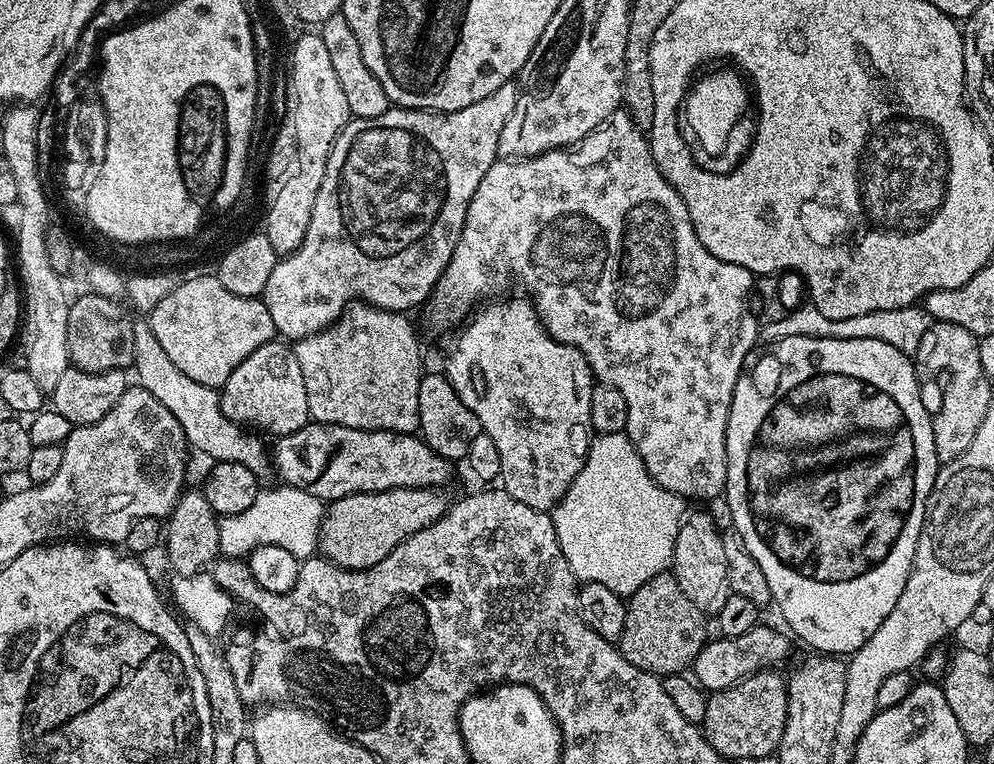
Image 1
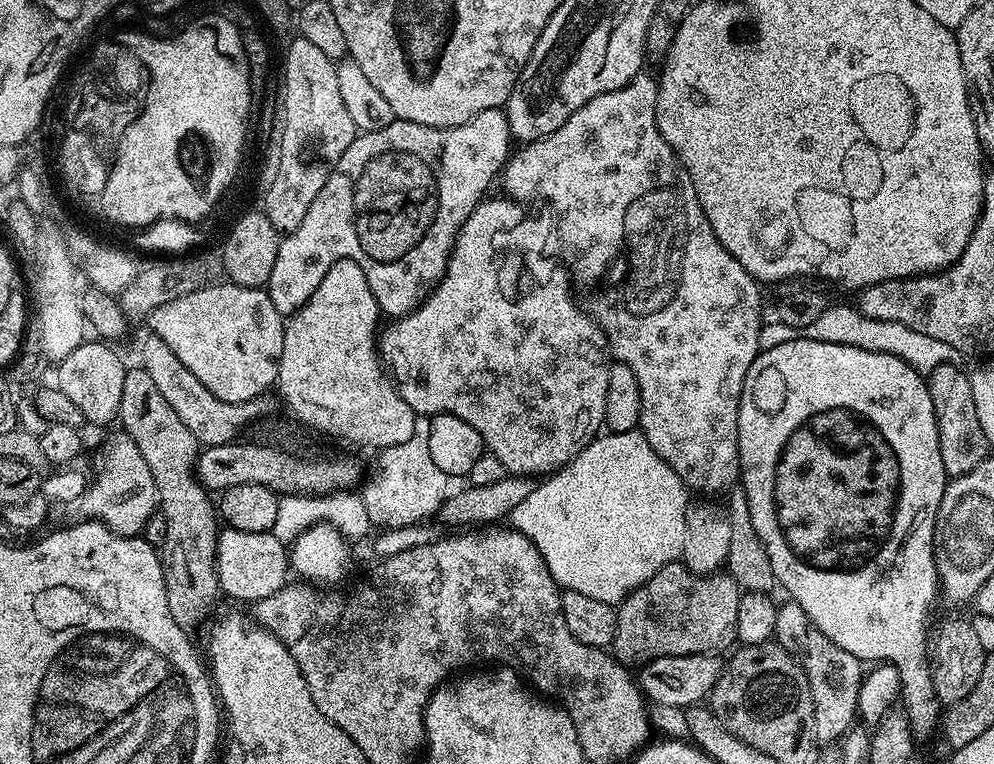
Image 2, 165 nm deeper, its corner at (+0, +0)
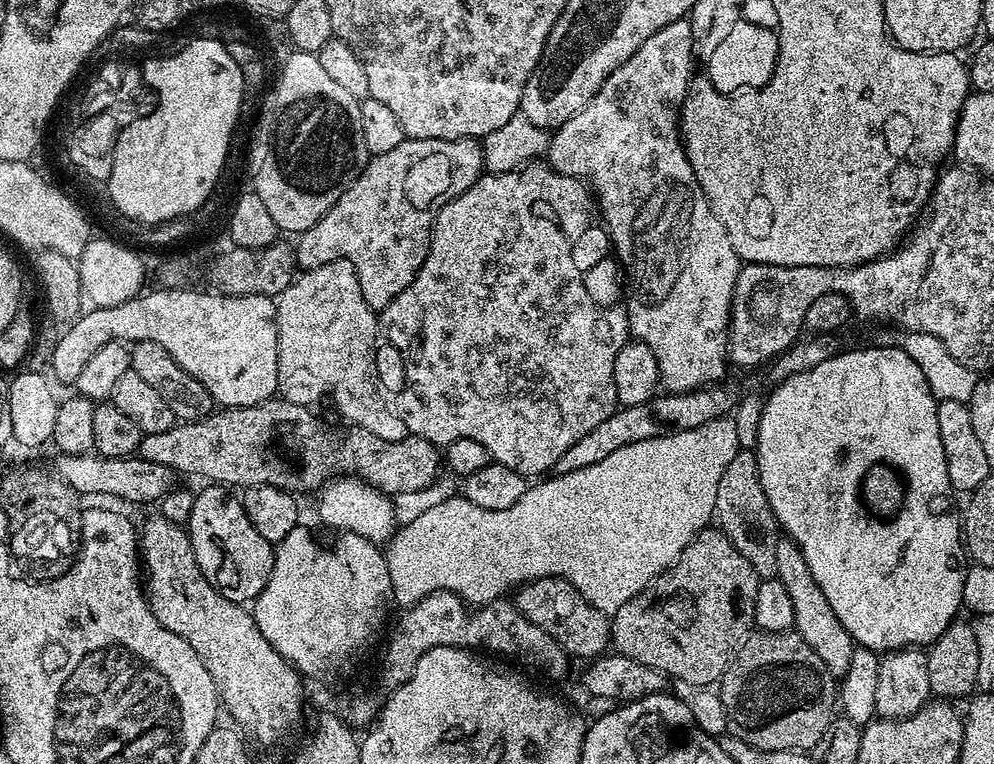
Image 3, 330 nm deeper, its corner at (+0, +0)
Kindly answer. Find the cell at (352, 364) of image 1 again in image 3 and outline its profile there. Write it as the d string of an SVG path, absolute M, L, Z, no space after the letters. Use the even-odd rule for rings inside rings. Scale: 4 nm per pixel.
M335 260L301 271L275 301L279 395L309 406L316 406L319 400L332 400L349 425L365 428L387 441L398 442L409 435L399 416L380 397L376 381L378 316L362 298L354 266Z

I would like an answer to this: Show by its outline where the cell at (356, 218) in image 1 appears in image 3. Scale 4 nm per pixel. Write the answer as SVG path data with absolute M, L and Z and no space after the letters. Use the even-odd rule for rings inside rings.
M476 138L467 140L410 140L405 139L394 150L371 157L358 174L358 178L334 202L334 206L310 230L299 233L294 251L296 263L301 269L317 268L335 260L345 260L354 266L358 282L362 286L362 298L374 309L379 310L391 302L410 282L426 262L430 250L432 227L440 208L446 206L458 194L462 194L484 172L484 150Z

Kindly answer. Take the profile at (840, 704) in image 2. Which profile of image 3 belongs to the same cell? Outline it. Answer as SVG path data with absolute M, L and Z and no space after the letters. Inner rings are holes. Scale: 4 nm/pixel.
M787 538L777 539L776 545L778 570L775 579L784 583L786 594L790 594L794 602L795 632L804 639L806 646L810 646L810 650L814 650L814 654L818 654L818 658L822 658L826 670L830 670L833 678L844 676L846 666L850 666L852 657L854 647L852 636L846 630L846 626L838 622L838 614L834 614L830 602L826 602L826 594L822 594L822 586L814 582L814 574L810 574L810 566L806 566L806 560L802 558L802 550L798 550L796 543Z

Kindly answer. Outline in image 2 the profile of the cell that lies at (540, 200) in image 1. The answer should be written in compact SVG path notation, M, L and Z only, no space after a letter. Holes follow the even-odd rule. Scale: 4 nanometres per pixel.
M640 71L629 84L618 90L610 90L606 94L598 94L598 98L590 98L582 110L570 114L554 134L543 136L537 140L527 141L523 146L517 147L509 157L508 164L502 173L504 188L511 199L521 202L528 200L545 200L554 209L558 221L558 240L562 245L562 260L570 269L573 281L588 284L596 280L608 268L608 263L625 248L628 251L628 277L624 284L612 288L596 304L594 319L600 326L605 338L608 339L608 348L617 361L630 370L634 370L634 378L638 378L638 390L642 394L642 414L640 415L639 431L644 433L646 442L682 478L682 482L693 493L696 492L724 492L728 494L737 487L741 479L740 455L738 454L738 406L742 386L746 382L746 374L754 362L754 358L762 350L758 342L758 334L762 317L760 317L760 288L761 285L751 274L718 242L702 206L698 202L698 194L692 185L690 174L684 169L680 159L670 150L666 138L658 130L656 121L656 107L658 106L658 90L660 85L657 77L647 76L647 71Z

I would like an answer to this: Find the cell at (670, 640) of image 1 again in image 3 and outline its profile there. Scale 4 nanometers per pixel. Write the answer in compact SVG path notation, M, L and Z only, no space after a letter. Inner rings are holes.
M719 527L703 528L662 575L647 584L611 617L611 643L614 648L616 644L615 651L619 655L634 658L634 662L650 666L666 678L672 679L673 676L692 688L715 685L732 665L736 651L753 631L754 602L761 579L754 566L750 566L750 562L746 562L746 558L734 550L734 542L730 542Z

